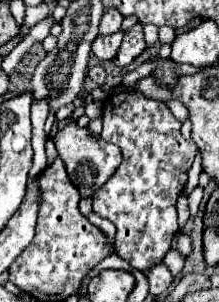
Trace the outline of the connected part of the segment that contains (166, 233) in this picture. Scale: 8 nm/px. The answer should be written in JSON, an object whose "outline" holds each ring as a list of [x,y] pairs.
{"outline":[[[123,92],[107,96],[103,104],[103,132],[101,138],[113,142],[121,148],[123,162],[117,172],[101,186],[93,196],[93,212],[101,218],[107,218],[115,224],[115,250],[117,254],[129,262],[135,270],[149,270],[155,264],[161,264],[165,254],[171,248],[173,236],[179,232],[177,222],[177,198],[181,196],[187,184],[187,170],[193,164],[197,154],[197,146],[193,140],[185,140],[181,136],[181,122],[171,114],[165,102],[145,98],[141,92]]]}

